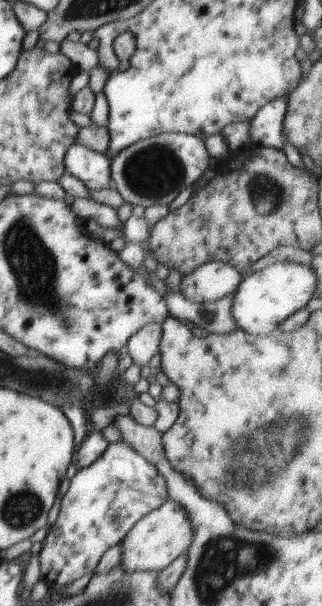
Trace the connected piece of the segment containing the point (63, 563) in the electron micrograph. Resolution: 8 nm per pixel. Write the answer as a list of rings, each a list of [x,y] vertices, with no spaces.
[[[119,441],[115,443],[108,443],[107,448],[103,454],[99,455],[99,458],[90,464],[89,466],[78,469],[73,478],[70,479],[69,488],[61,500],[60,511],[57,520],[51,528],[48,528],[46,538],[42,542],[42,548],[40,553],[40,570],[41,578],[52,589],[56,586],[63,586],[69,584],[85,574],[95,574],[97,565],[101,560],[103,554],[108,548],[118,545],[124,539],[124,536],[135,526],[138,520],[141,520],[146,514],[149,514],[152,510],[159,508],[165,501],[169,500],[168,486],[164,476],[157,470],[154,464],[151,464],[145,457],[142,457],[133,447],[128,445],[125,441]]]

